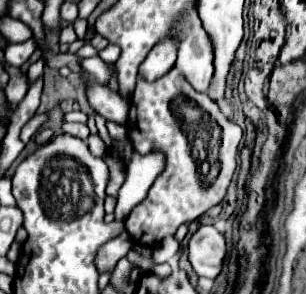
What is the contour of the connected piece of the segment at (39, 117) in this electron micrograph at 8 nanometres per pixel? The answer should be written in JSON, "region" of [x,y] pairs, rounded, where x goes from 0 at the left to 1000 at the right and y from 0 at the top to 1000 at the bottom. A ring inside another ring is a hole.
{"region":[[[147,384],[111,391],[108,401],[69,439],[65,473],[88,490],[105,463],[114,463],[150,408],[157,408],[157,395]]]}

